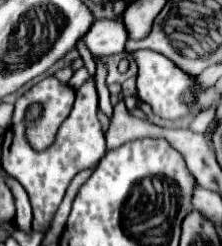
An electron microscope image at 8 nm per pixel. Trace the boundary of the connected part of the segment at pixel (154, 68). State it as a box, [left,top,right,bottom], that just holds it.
[132,51,194,119]

